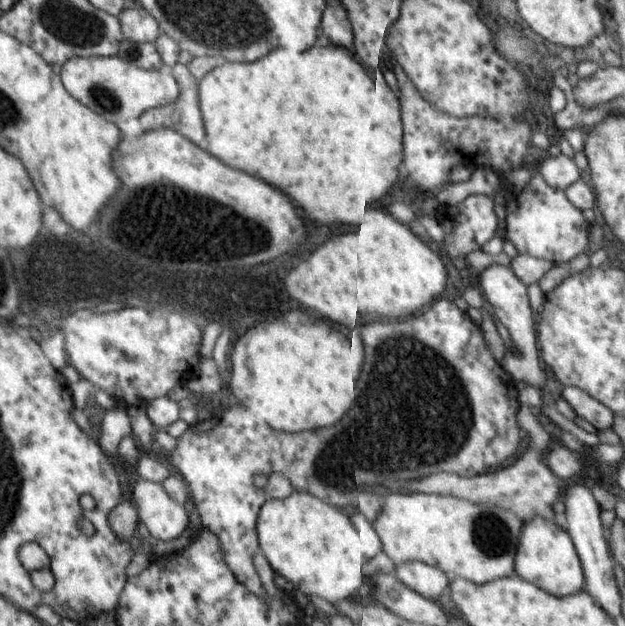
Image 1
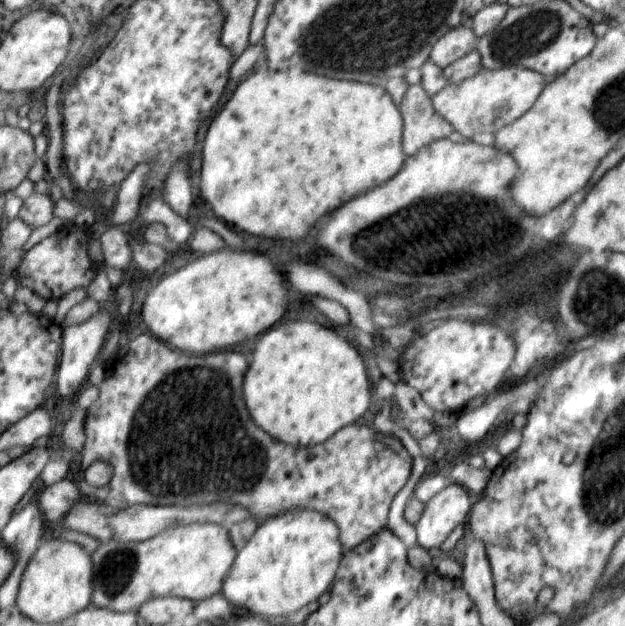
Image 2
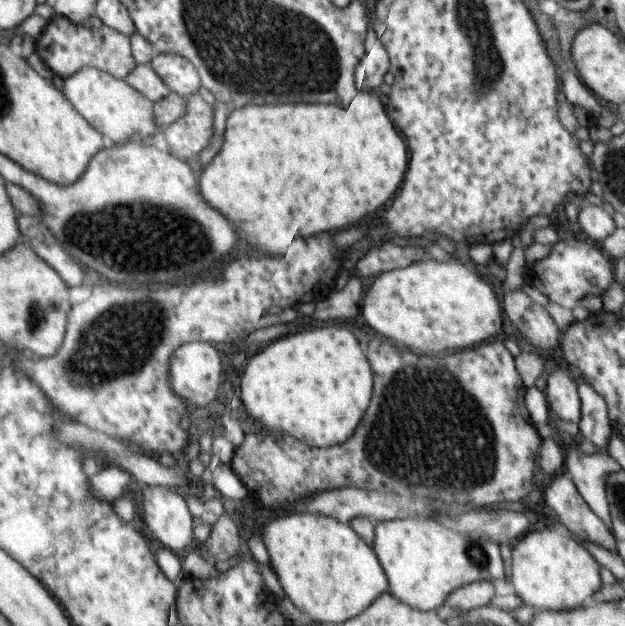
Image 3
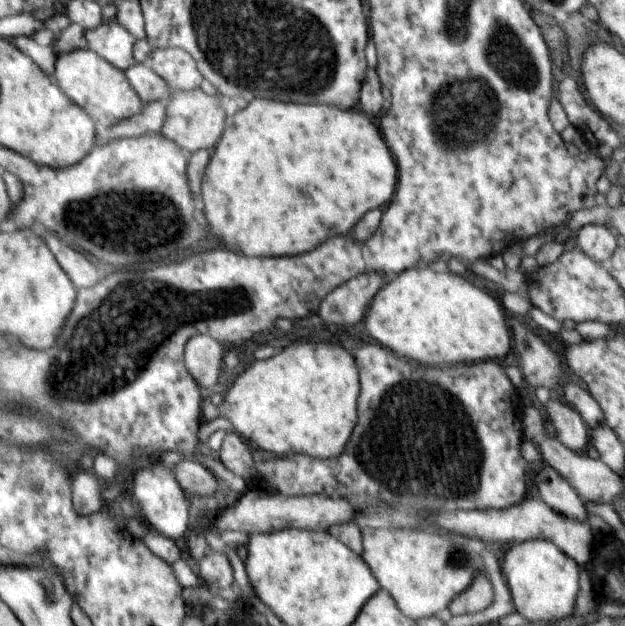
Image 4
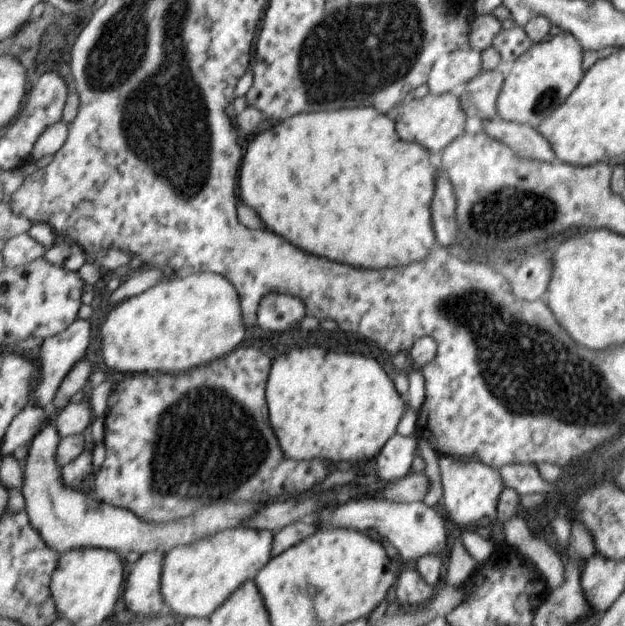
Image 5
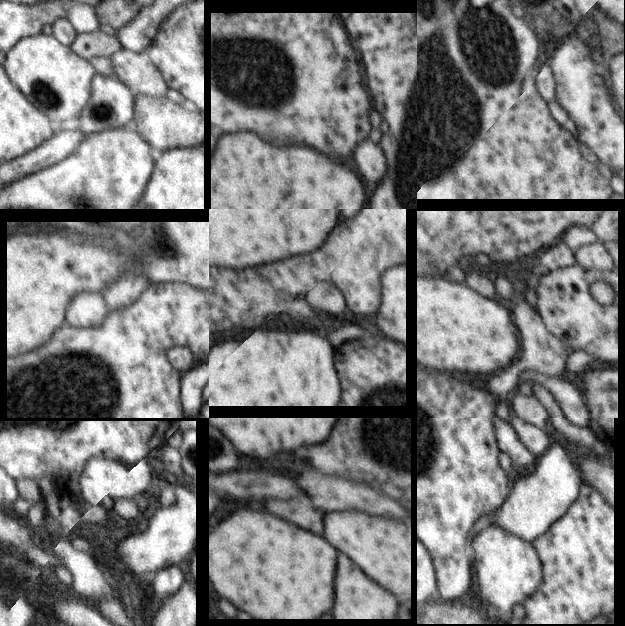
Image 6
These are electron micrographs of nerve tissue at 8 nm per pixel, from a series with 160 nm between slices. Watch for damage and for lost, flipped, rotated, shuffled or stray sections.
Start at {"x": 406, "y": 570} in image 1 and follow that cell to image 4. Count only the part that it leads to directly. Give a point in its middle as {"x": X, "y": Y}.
{"x": 480, "y": 596}

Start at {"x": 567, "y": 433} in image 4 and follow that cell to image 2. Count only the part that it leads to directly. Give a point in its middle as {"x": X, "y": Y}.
{"x": 81, "y": 346}

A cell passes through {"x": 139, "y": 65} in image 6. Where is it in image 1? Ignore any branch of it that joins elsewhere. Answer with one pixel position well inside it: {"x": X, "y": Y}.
{"x": 137, "y": 25}

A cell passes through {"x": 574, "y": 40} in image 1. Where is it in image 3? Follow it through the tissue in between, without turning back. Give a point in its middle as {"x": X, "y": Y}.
{"x": 614, "y": 71}

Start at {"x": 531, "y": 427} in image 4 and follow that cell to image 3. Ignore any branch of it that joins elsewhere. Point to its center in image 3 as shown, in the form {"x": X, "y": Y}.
{"x": 589, "y": 473}

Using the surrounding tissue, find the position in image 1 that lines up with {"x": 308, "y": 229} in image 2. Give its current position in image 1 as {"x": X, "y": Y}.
{"x": 287, "y": 219}

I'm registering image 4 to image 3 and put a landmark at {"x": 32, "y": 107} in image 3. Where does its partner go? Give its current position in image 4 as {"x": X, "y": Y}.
{"x": 35, "y": 98}

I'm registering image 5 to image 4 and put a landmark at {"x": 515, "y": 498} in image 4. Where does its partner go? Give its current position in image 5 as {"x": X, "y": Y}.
{"x": 109, "y": 498}

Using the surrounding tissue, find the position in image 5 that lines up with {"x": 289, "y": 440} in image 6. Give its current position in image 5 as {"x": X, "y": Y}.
{"x": 315, "y": 460}

